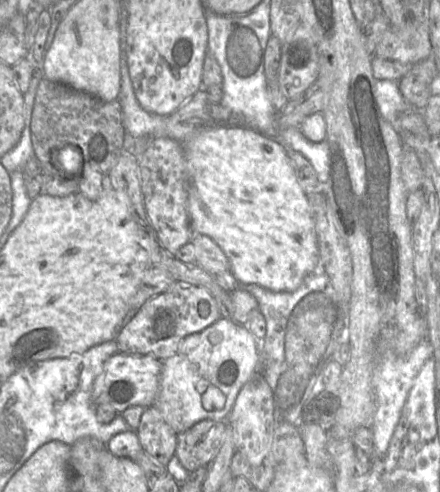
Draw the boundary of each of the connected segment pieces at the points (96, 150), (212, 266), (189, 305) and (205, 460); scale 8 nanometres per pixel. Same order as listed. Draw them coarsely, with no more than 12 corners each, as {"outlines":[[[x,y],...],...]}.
{"outlines":[[[43,77],[31,138],[43,172],[80,149],[108,175],[124,146],[118,99],[105,102]],[[195,234],[196,265],[212,275],[230,270],[212,238]],[[175,281],[115,337],[163,361],[221,317],[205,287]],[[204,419],[177,434],[188,472],[217,455],[225,421]]]}

